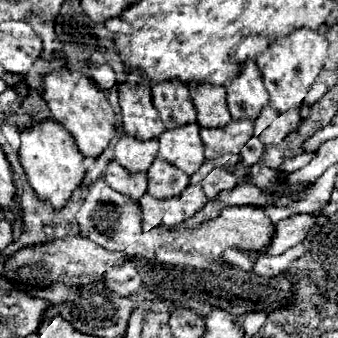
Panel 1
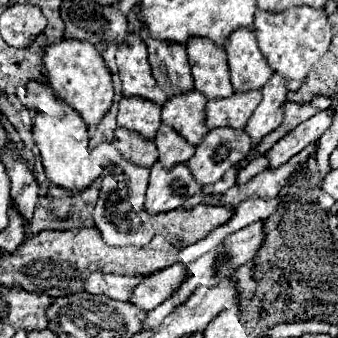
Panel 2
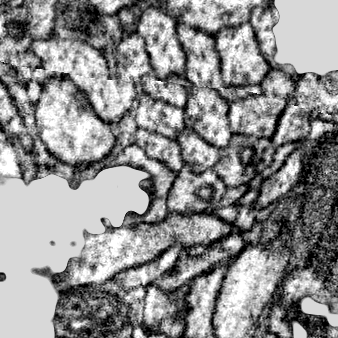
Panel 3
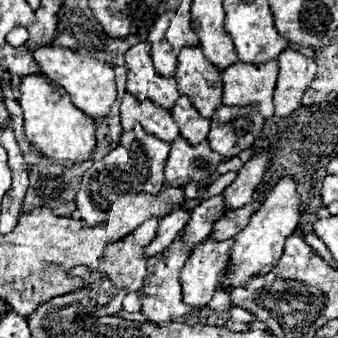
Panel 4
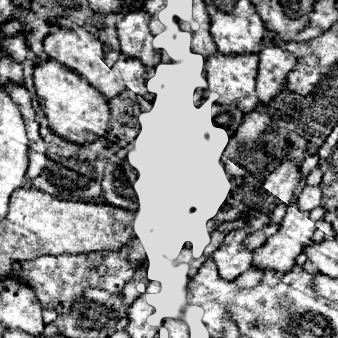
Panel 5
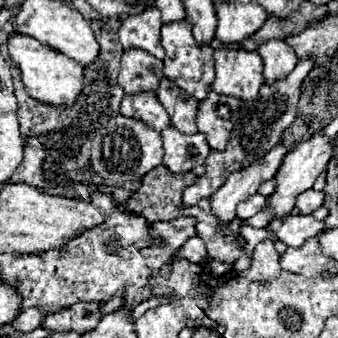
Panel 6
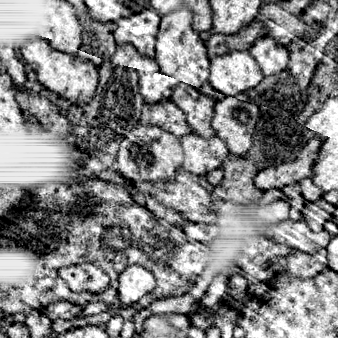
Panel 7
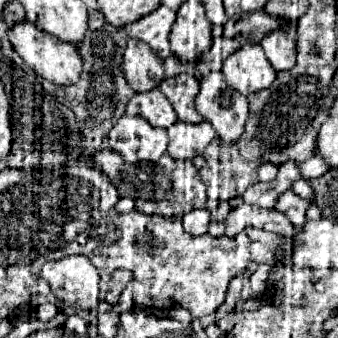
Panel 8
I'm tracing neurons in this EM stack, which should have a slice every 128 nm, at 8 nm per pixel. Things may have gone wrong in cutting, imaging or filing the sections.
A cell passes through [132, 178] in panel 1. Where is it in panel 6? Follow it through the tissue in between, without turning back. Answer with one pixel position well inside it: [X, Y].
[146, 108]

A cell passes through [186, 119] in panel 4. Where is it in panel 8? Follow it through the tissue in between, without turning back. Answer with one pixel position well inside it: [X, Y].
[182, 90]

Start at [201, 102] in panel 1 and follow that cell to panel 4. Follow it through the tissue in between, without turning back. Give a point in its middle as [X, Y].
[208, 15]

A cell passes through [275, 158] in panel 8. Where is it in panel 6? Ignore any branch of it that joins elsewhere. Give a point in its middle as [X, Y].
[242, 185]

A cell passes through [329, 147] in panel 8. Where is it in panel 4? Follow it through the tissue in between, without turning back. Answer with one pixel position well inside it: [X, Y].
[256, 252]

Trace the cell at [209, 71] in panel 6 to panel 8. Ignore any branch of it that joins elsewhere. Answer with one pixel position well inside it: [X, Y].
[191, 32]

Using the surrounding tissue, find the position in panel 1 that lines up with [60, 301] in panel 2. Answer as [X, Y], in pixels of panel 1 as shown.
[41, 301]

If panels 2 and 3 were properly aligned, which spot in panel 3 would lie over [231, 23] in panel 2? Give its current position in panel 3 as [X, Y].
[227, 29]

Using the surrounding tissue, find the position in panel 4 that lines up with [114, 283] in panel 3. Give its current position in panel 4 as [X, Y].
[106, 263]

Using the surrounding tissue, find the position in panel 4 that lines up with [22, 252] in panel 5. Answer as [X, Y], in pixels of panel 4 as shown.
[4, 257]

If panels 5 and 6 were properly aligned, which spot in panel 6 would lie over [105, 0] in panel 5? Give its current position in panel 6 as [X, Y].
[111, 2]

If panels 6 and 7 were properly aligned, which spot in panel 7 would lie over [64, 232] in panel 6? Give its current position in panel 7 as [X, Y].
[70, 227]

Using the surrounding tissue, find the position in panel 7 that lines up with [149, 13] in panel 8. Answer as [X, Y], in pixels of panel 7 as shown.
[136, 9]

